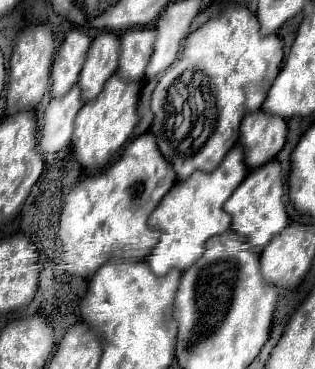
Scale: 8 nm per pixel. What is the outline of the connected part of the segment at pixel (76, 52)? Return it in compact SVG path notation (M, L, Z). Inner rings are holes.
M71 29L67 33L51 67L51 81L53 81L51 95L53 97L65 95L77 83L81 67L87 59L89 45L91 45L91 39L83 31Z

